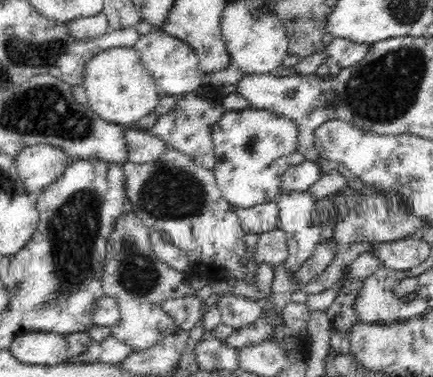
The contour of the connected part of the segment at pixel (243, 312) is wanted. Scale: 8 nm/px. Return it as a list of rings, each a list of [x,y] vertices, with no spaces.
[[[230,293],[219,297],[216,304],[221,314],[220,323],[229,325],[231,329],[246,328],[259,319],[263,312],[263,307],[259,305],[259,302]]]

